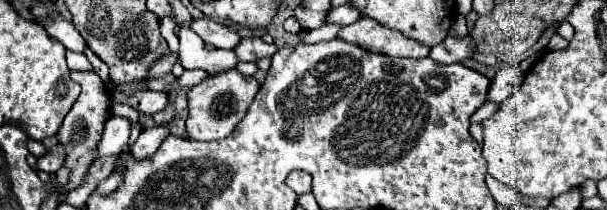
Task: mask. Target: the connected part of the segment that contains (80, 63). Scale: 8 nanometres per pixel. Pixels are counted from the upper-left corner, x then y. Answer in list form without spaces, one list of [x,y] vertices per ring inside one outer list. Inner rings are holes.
[[[68,52],[68,54],[66,54],[66,60],[68,60],[70,70],[78,70],[78,72],[90,72],[90,70],[92,70],[92,64],[88,62],[88,58],[86,58],[84,54]]]

